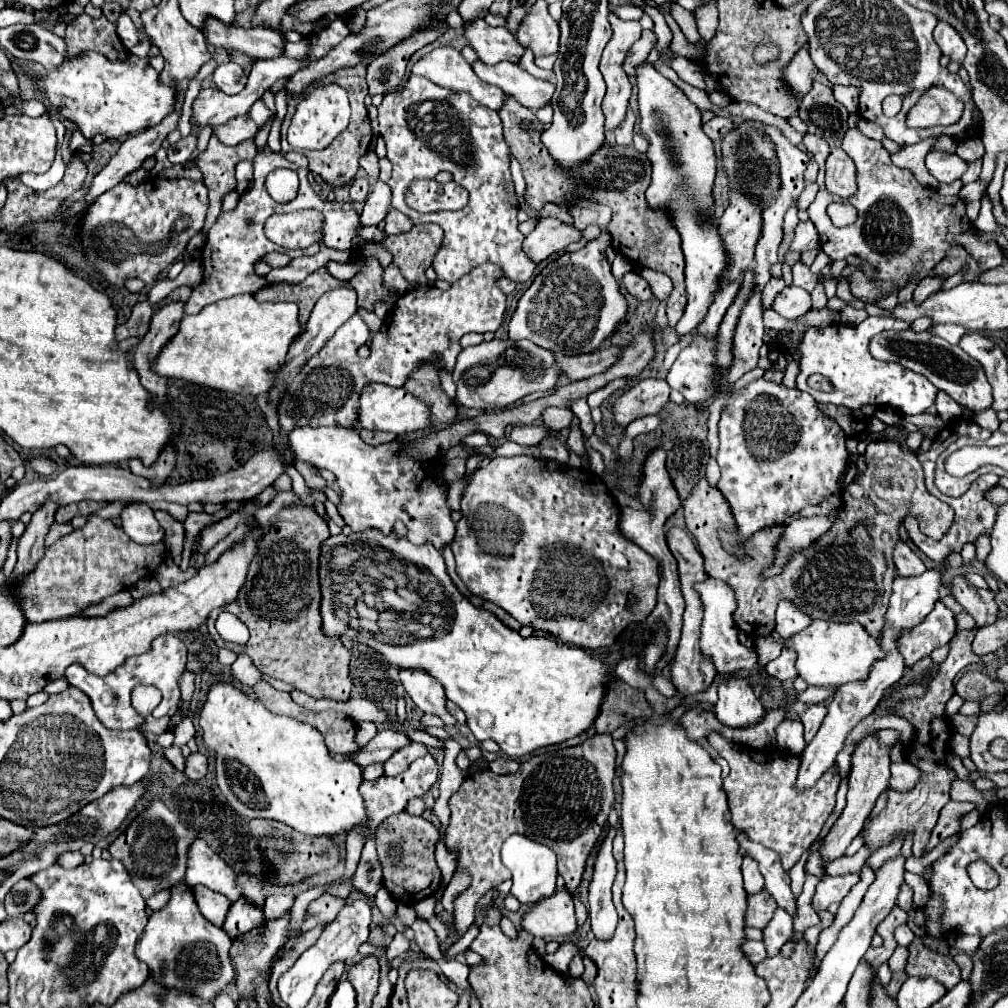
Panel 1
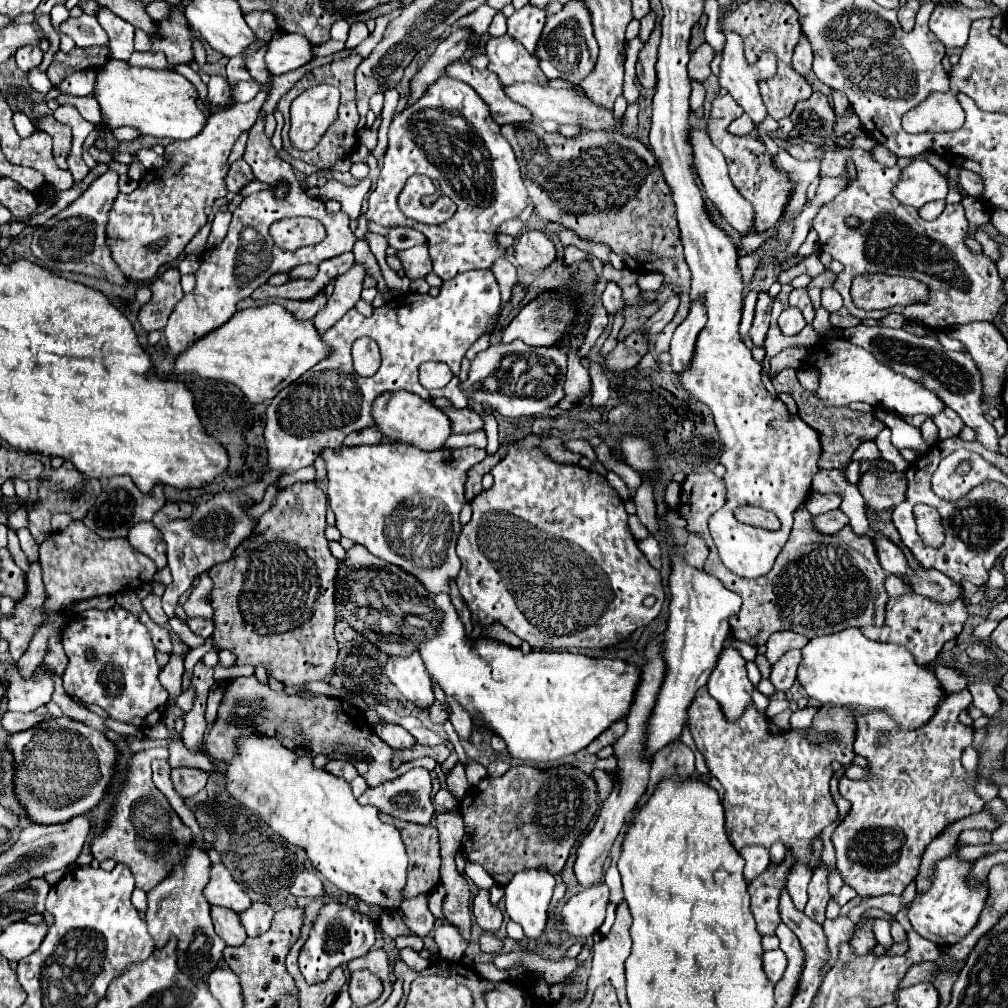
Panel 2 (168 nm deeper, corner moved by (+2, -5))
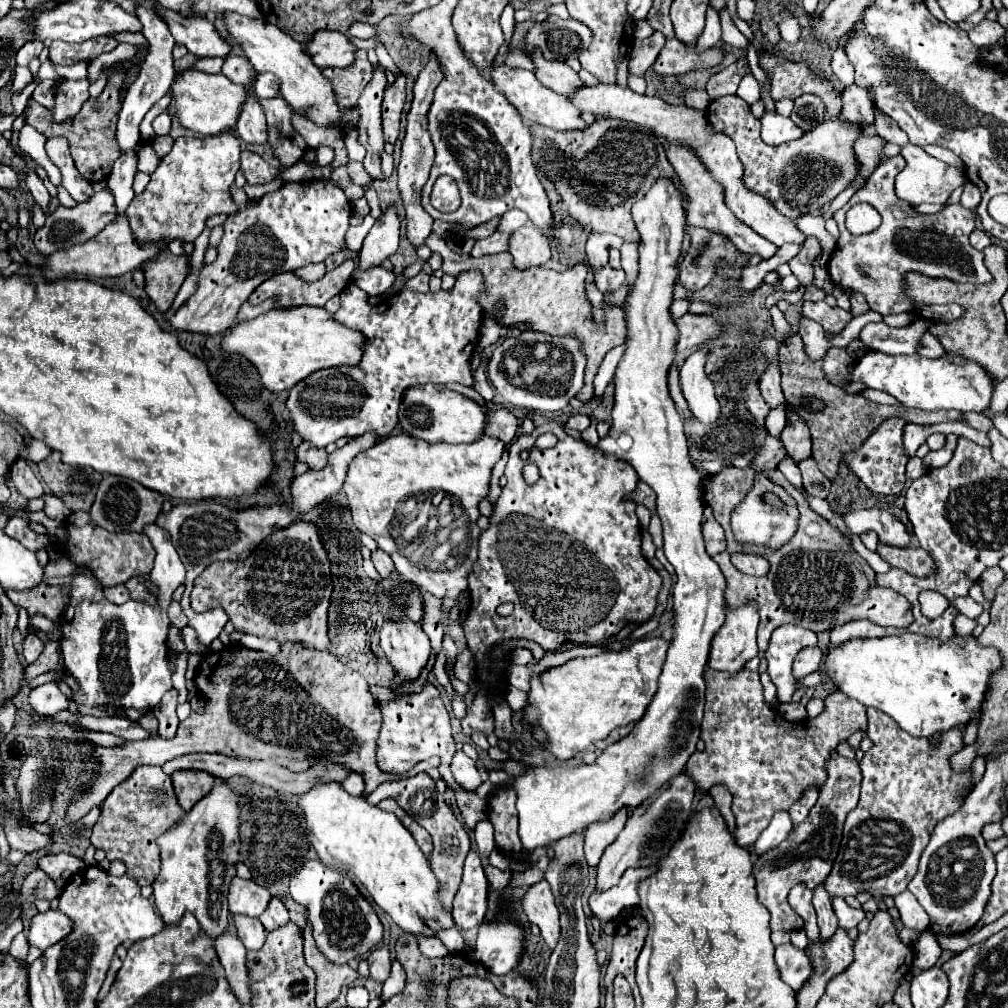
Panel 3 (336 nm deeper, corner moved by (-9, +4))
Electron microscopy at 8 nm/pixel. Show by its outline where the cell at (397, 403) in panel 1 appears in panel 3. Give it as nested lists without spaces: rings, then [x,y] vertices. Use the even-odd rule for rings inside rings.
[[[422,385],[412,387],[404,393],[400,425],[404,431],[416,435],[416,439],[428,443],[474,443],[484,435],[486,429],[486,407],[474,399],[468,399],[444,385]],[[416,407],[416,427],[408,421],[408,409]]]

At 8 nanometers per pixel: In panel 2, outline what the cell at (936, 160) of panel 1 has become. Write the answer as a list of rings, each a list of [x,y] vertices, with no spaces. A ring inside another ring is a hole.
[[[925,160],[911,162],[903,168],[901,182],[895,186],[893,194],[901,204],[921,208],[931,200],[947,196],[947,178]]]

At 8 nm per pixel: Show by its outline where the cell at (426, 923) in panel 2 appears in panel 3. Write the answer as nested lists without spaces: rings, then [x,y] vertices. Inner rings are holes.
[[[420,773],[416,777],[408,777],[408,779],[396,779],[396,781],[386,781],[380,787],[376,787],[376,791],[372,791],[372,795],[368,795],[368,803],[370,805],[378,805],[382,799],[392,797],[396,799],[396,803],[420,825],[424,827],[430,837],[432,837],[432,855],[430,855],[430,865],[432,871],[436,873],[438,881],[440,881],[440,901],[444,903],[444,907],[452,907],[452,899],[460,887],[460,879],[462,879],[462,865],[464,859],[470,851],[470,835],[466,831],[466,827],[458,821],[458,817],[452,813],[452,809],[446,805],[446,801],[436,793],[434,781],[426,775]]]

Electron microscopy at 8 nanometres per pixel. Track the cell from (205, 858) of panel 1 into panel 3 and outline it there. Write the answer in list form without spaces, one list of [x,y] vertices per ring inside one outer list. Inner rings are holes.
[[[236,877],[236,879],[232,879],[228,903],[230,903],[230,911],[236,915],[260,917],[264,913],[264,909],[268,907],[270,897],[272,895],[268,889],[256,885],[254,881]]]

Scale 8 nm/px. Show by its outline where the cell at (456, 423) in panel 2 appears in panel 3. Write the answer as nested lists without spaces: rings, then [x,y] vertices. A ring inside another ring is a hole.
[[[488,409],[488,431],[486,431],[486,435],[504,441],[504,445],[510,445],[518,435],[518,427],[520,427],[520,423],[510,411]]]

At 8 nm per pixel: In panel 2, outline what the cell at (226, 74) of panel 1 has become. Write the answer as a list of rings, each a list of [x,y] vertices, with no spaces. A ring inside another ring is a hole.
[[[249,80],[249,82],[235,82],[231,86],[231,96],[235,102],[249,102],[255,94],[259,92],[259,84]]]

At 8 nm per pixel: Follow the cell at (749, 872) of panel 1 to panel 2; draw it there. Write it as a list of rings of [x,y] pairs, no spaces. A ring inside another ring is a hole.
[[[743,848],[741,856],[745,860],[743,876],[747,882],[757,878],[769,866],[769,850],[767,848]]]

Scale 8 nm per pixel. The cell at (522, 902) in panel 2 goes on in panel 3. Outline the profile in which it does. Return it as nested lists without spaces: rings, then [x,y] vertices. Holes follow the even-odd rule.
[[[540,881],[532,885],[522,899],[522,907],[528,921],[540,927],[542,939],[548,945],[548,949],[554,951],[560,939],[560,923],[558,923],[558,909],[552,899],[552,891],[548,883]]]

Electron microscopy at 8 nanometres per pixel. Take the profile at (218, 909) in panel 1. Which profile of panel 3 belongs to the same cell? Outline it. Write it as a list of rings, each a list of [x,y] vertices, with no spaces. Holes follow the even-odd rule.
[[[234,915],[234,923],[236,923],[236,933],[240,935],[240,939],[248,951],[258,951],[264,945],[266,929],[262,927],[262,923],[258,919]]]

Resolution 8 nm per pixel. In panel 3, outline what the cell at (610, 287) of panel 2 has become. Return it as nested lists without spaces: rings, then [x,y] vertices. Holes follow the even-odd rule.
[[[604,265],[596,271],[594,283],[602,293],[612,293],[614,289],[618,289],[624,283],[624,271],[622,269],[612,269],[610,265]]]

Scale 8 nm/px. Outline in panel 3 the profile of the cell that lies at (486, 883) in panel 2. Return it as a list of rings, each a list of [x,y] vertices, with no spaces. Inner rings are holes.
[[[486,819],[486,821],[480,821],[474,829],[474,839],[476,839],[476,847],[478,847],[478,853],[482,857],[488,857],[492,853],[492,849],[496,847],[494,845],[494,829],[492,829],[492,823]]]

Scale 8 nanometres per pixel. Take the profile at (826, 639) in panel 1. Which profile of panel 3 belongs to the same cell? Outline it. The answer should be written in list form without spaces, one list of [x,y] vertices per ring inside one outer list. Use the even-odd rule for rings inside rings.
[[[906,633],[898,637],[882,639],[858,639],[840,647],[830,647],[826,655],[828,677],[836,681],[836,687],[848,697],[876,707],[890,715],[904,731],[914,737],[930,737],[934,731],[950,731],[954,727],[968,727],[978,715],[982,715],[982,703],[986,699],[988,683],[994,671],[1002,667],[1002,655],[994,647],[980,645],[972,635],[954,635],[948,641],[938,641],[926,635]]]

